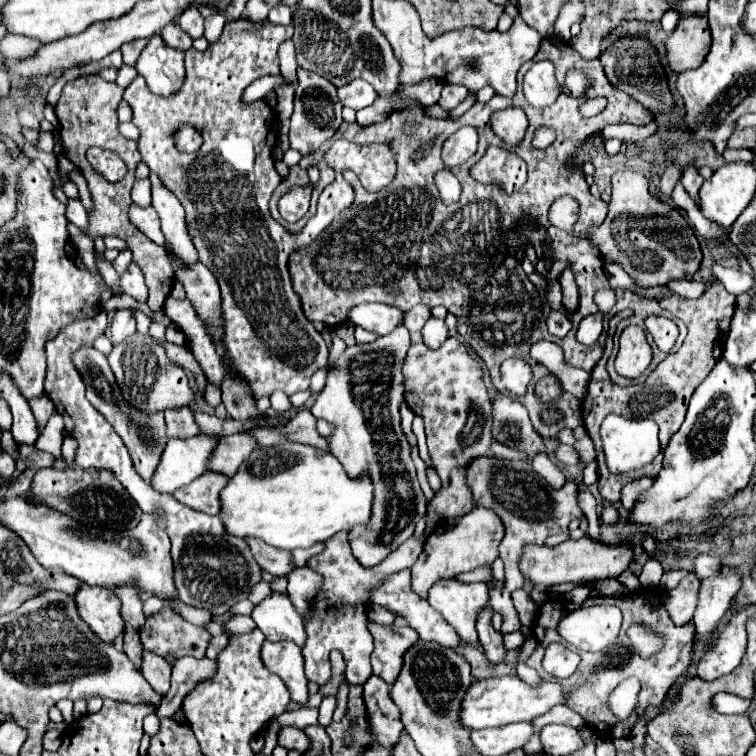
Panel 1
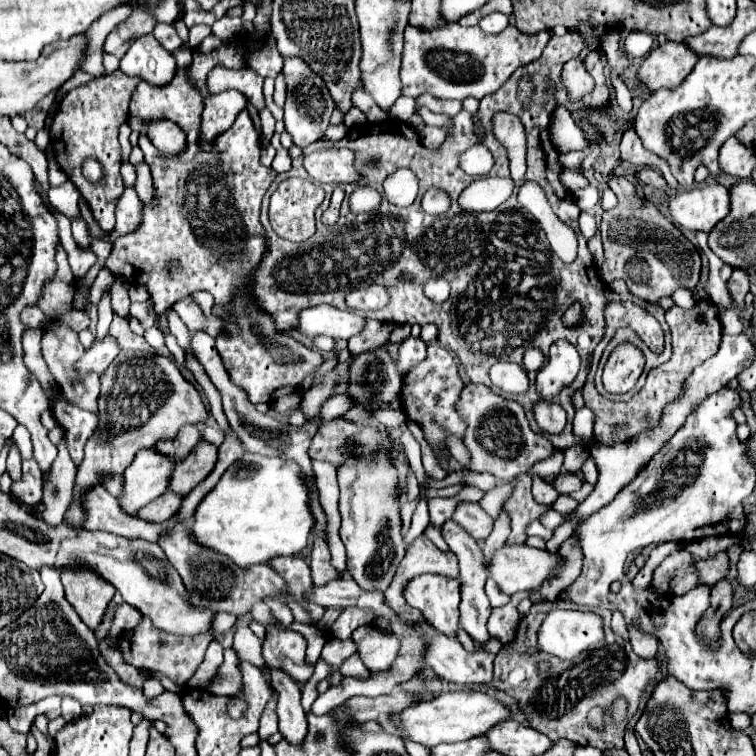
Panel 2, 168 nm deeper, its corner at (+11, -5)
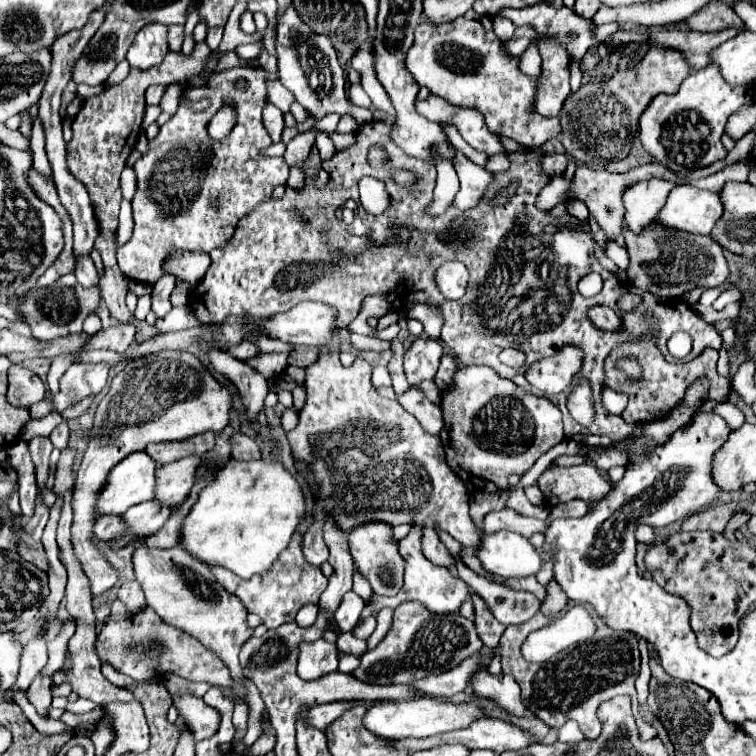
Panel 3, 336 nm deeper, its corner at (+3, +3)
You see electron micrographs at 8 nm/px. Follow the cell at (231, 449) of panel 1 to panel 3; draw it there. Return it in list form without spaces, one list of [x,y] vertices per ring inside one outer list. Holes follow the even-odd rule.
[[[185,456],[181,460],[171,462],[171,464],[159,466],[155,470],[155,476],[157,476],[155,500],[161,506],[181,504],[187,498],[193,482],[195,482],[195,474],[197,474],[199,464],[201,464],[201,458]]]

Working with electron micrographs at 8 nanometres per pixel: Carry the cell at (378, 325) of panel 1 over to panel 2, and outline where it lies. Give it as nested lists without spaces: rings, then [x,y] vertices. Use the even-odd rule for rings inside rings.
[[[327,304],[305,308],[299,318],[299,330],[313,338],[317,334],[325,334],[329,338],[351,338],[353,334],[359,334],[365,328],[365,318],[359,314],[339,310]]]

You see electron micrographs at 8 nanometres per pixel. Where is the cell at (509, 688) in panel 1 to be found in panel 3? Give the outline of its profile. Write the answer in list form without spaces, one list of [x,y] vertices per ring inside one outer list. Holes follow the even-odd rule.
[[[423,698],[421,702],[397,702],[397,704],[377,704],[369,706],[363,716],[363,726],[385,740],[401,738],[429,738],[449,730],[465,728],[469,722],[481,718],[483,712],[475,704],[457,704],[457,702],[437,702],[433,698]]]

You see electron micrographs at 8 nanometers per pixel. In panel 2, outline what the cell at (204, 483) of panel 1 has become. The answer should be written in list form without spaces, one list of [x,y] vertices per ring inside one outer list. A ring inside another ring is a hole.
[[[165,492],[159,498],[155,498],[153,502],[149,502],[147,506],[143,506],[137,512],[137,516],[141,520],[147,520],[147,522],[167,522],[169,518],[173,518],[179,512],[181,502],[183,502],[181,494]]]

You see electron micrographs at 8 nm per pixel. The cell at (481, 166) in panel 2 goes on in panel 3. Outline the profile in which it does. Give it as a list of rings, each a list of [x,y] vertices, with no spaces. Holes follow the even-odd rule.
[[[495,154],[495,156],[489,158],[489,162],[487,162],[485,168],[491,170],[491,172],[507,172],[509,166],[511,166],[511,162],[507,160],[505,154]]]

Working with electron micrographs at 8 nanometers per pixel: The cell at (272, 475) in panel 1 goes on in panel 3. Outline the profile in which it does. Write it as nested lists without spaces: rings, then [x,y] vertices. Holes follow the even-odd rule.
[[[231,458],[225,464],[225,470],[217,472],[217,478],[213,478],[197,494],[197,500],[191,506],[179,530],[181,546],[207,566],[223,566],[239,574],[241,578],[251,578],[255,574],[263,574],[265,570],[269,570],[275,558],[287,548],[289,538],[303,522],[303,514],[305,514],[305,498],[301,486],[279,462],[267,458],[239,462]]]

